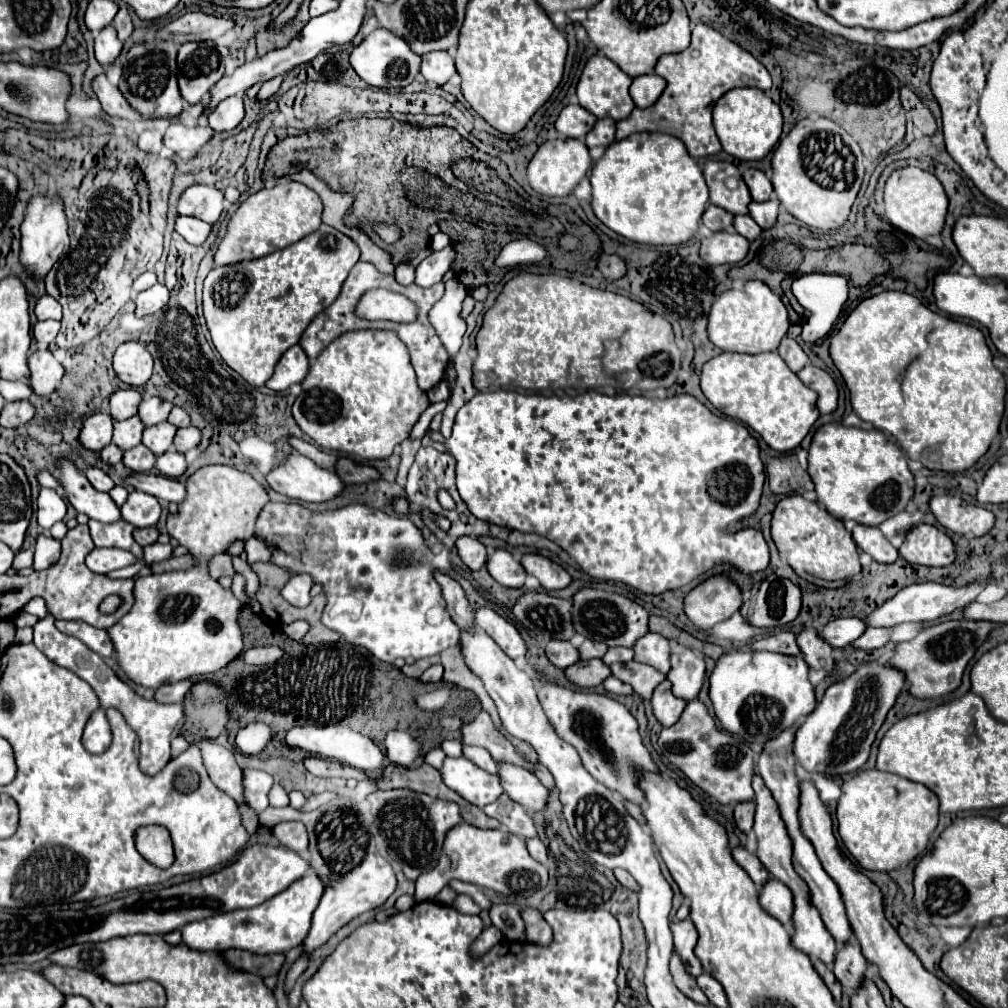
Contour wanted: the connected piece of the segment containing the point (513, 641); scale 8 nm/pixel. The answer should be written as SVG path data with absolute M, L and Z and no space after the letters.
M482 607L474 613L474 619L476 625L484 629L510 659L518 659L526 655L526 643L520 637L518 629L510 625L506 619L502 619L496 611L492 611L490 607Z

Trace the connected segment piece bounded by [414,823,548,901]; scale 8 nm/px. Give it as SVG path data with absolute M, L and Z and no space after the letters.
M460 823L448 831L438 865L428 875L418 877L414 899L432 901L436 893L452 879L474 883L478 887L492 889L504 895L514 893L528 897L548 883L548 869L530 857L530 853L526 851L526 843L520 837L498 829L478 829L474 825Z

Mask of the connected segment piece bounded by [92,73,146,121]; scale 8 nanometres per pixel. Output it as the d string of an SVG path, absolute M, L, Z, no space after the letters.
M100 73L100 75L94 77L94 81L92 81L92 91L96 93L98 101L102 103L102 109L104 109L106 115L110 115L110 117L118 115L118 117L122 117L122 119L132 119L132 121L146 121L142 115L138 115L138 111L134 111L134 109L126 103L126 99L124 99L122 93L118 91L118 87L112 85L104 73Z

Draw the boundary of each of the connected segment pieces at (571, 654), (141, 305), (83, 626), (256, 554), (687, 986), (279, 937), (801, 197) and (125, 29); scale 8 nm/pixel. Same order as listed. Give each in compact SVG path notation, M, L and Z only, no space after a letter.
M550 639L546 643L546 657L552 665L566 669L568 665L574 665L580 657L578 657L578 649L572 647L570 641L560 641L560 639Z
M156 283L154 287L142 291L142 293L138 293L134 297L134 303L136 303L136 311L134 313L138 317L148 315L148 313L156 313L156 311L160 311L162 307L168 305L168 299L170 299L170 291L164 285Z
M56 621L56 627L66 635L78 637L82 643L86 643L92 651L96 651L102 657L114 653L112 641L104 629L96 629L84 621Z
M255 537L245 540L244 551L247 553L247 563L249 565L258 561L270 561L270 550L264 545L264 543L258 541Z
M672 955L672 959L670 959L670 973L672 973L674 985L676 985L676 987L686 995L686 997L690 997L690 999L696 1001L696 1003L708 1005L706 995L704 995L702 989L698 987L696 979L690 977L690 975L686 973L686 969L684 969L684 965L682 965L682 961L680 961L678 955Z
M308 871L302 879L294 881L286 891L274 895L266 903L254 907L254 909L236 909L230 913L214 915L202 921L188 923L182 927L182 943L186 943L192 949L198 951L220 951L220 949L244 949L256 955L268 955L268 953L286 953L306 939L310 931L312 911L316 909L320 897L324 891L324 883L320 877L312 871Z
M802 119L794 125L794 129L778 143L774 155L772 155L772 185L774 185L774 191L780 199L780 203L800 221L804 221L806 225L810 225L812 229L820 229L820 231L830 231L830 229L838 229L842 227L846 221L848 221L848 215L850 215L850 209L856 201L856 195L860 191L860 185L862 185L862 179L864 179L864 155L858 147L858 167L854 169L854 181L848 189L842 189L842 191L836 191L836 189L828 189L828 187L822 187L818 185L814 179L810 179L804 171L804 165L802 165L802 153L800 153L800 147L802 143L812 135L812 133L818 133L818 131L826 131L826 129L834 129L832 121L828 119L816 119L816 121L810 121L810 119Z
M122 7L122 9L116 13L116 17L114 17L114 27L116 27L116 31L118 31L118 39L120 39L120 41L126 41L126 39L132 35L134 25L132 25L132 21L130 21L128 9Z

